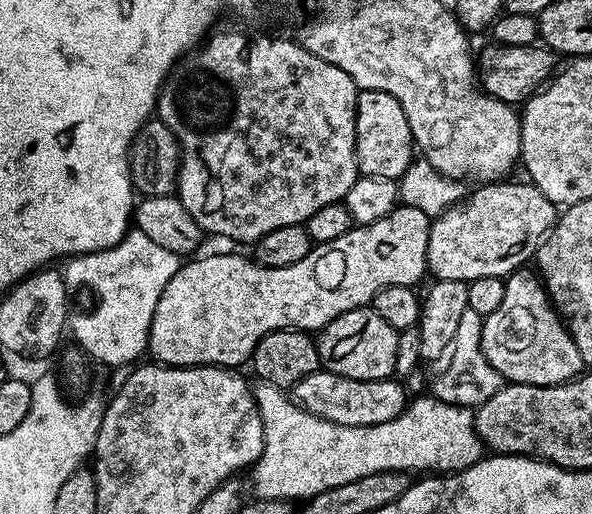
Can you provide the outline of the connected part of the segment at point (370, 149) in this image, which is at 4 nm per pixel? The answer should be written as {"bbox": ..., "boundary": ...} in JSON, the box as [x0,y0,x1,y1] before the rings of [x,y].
{"bbox":[356,90,414,180],"boundary":[[[360,90],[356,96],[357,171],[363,176],[386,176],[399,180],[413,161],[414,143],[402,104],[398,104],[390,92]]]}

